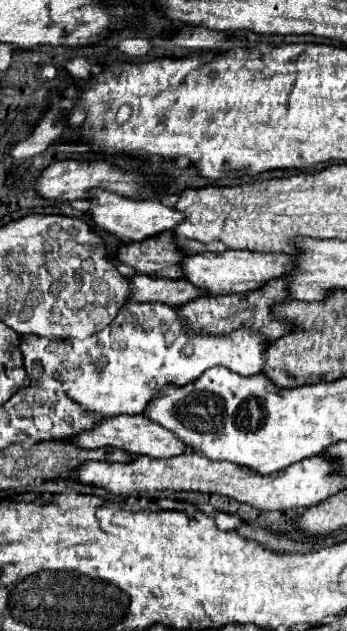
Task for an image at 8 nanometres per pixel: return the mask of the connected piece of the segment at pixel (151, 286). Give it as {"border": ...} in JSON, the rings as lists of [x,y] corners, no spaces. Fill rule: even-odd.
{"border":[[[133,276],[133,300],[135,302],[163,302],[173,306],[183,306],[189,300],[197,300],[205,296],[205,290],[189,284],[189,280],[169,280],[155,276]]]}

